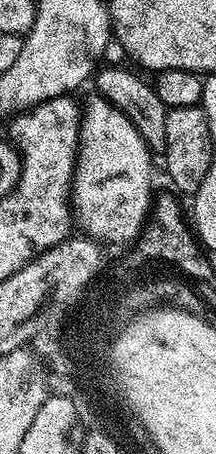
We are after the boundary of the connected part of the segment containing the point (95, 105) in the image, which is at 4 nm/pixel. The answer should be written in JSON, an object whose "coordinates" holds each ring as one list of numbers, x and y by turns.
{"coordinates":[[91,93,87,107,82,108,79,120,79,137,75,153,74,170,71,173,69,190,69,207,73,212,74,222,84,236,100,244,130,244,139,236,152,208,151,193,151,158,152,152,131,123,125,113,118,110,113,103,98,93]]}

